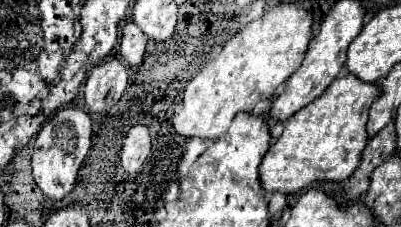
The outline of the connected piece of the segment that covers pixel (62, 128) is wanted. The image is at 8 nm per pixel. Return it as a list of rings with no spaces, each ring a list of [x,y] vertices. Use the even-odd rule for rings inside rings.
[[[61,108],[57,110],[39,130],[31,154],[31,166],[33,166],[33,178],[35,184],[53,200],[61,200],[67,196],[73,186],[79,172],[79,166],[85,158],[85,154],[91,148],[91,118],[81,108]]]

